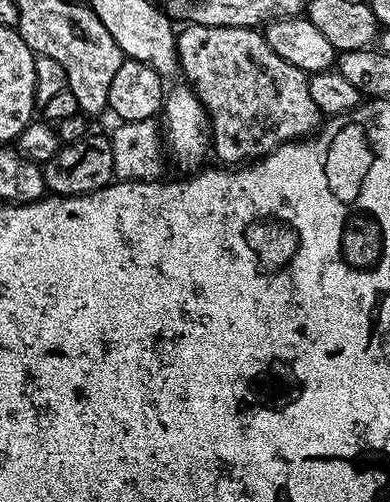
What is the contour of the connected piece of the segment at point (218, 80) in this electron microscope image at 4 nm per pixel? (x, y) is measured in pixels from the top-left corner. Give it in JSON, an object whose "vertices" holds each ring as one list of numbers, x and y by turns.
{"vertices":[[185,24,176,35,176,59,179,72,184,72,183,80,196,92,196,98,208,113,212,130,210,149,221,166,239,167,251,163,288,141,315,134,321,124,322,114,310,96,309,74,294,67,294,63,286,63,282,55,274,55,259,28]]}

